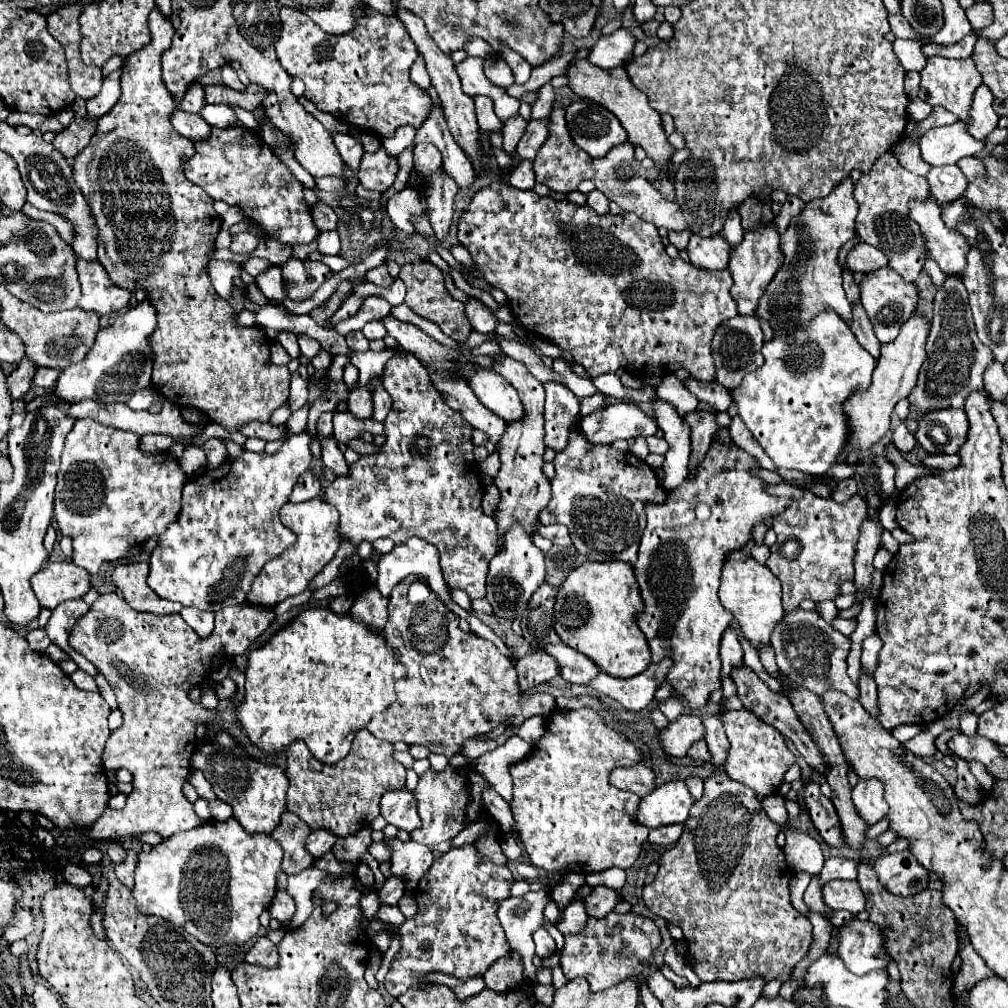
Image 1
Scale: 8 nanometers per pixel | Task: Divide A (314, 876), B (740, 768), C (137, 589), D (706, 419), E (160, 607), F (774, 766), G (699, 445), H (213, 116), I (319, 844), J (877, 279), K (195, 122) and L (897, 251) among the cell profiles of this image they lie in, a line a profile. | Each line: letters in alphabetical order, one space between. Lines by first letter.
A
B F
C E
D G
H
I
J
K
L

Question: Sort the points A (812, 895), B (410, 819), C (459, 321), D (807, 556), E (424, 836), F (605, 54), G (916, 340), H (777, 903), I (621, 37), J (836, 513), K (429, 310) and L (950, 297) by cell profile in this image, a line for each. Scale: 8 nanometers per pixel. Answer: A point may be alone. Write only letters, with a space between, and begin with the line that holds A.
A
B
C K
D J
E
F I
G
H
L

